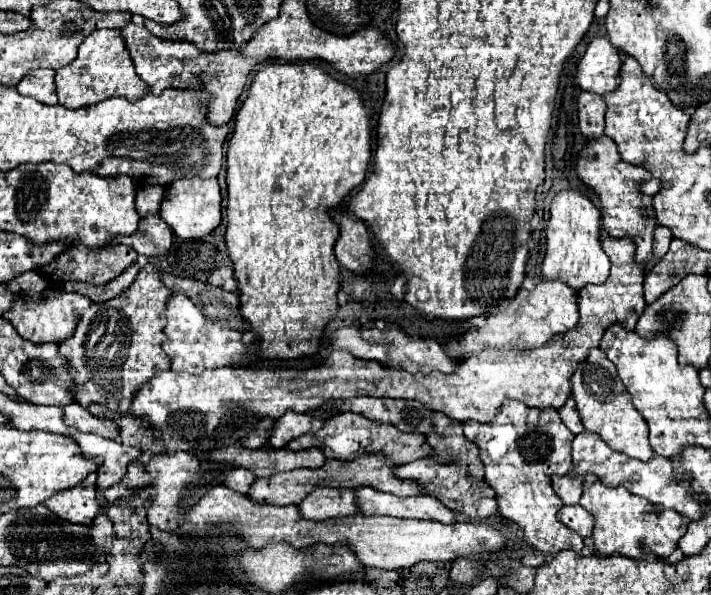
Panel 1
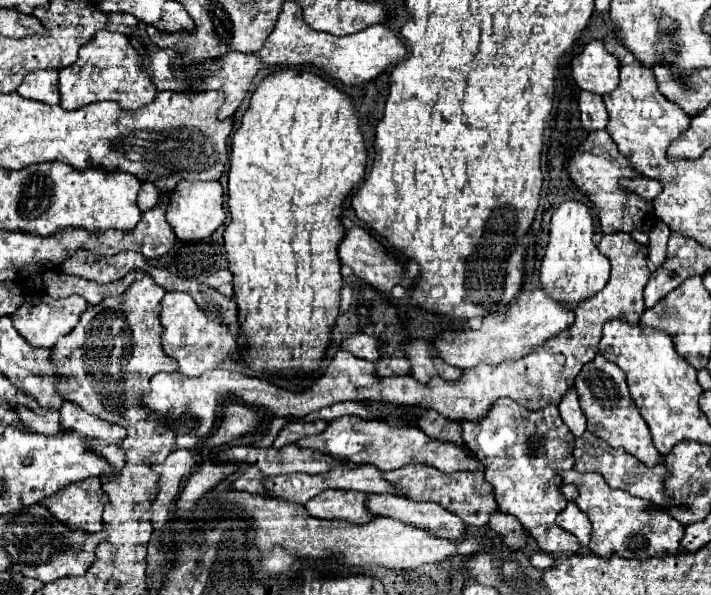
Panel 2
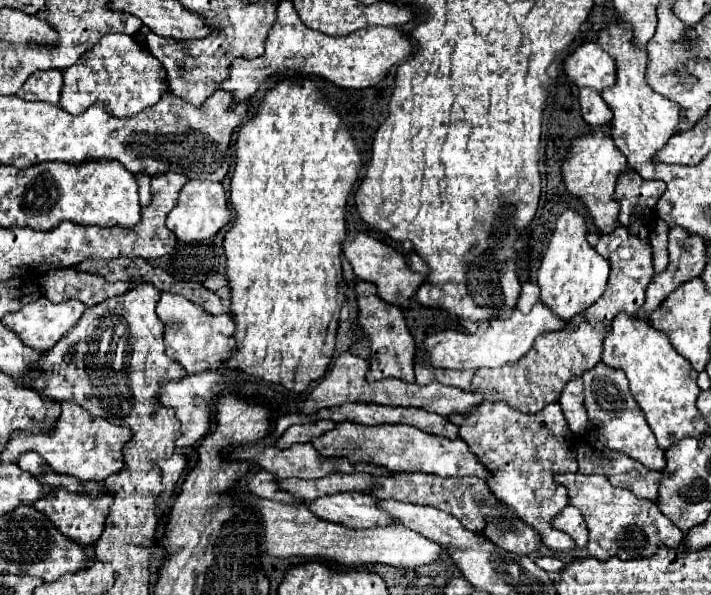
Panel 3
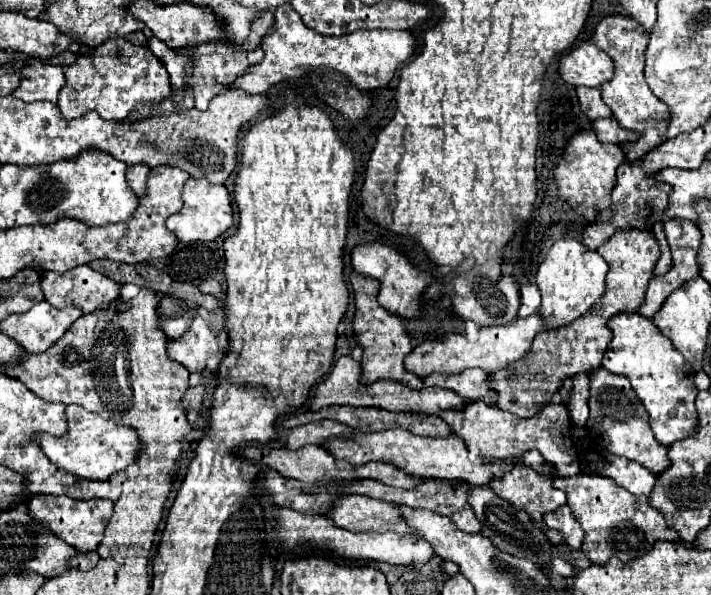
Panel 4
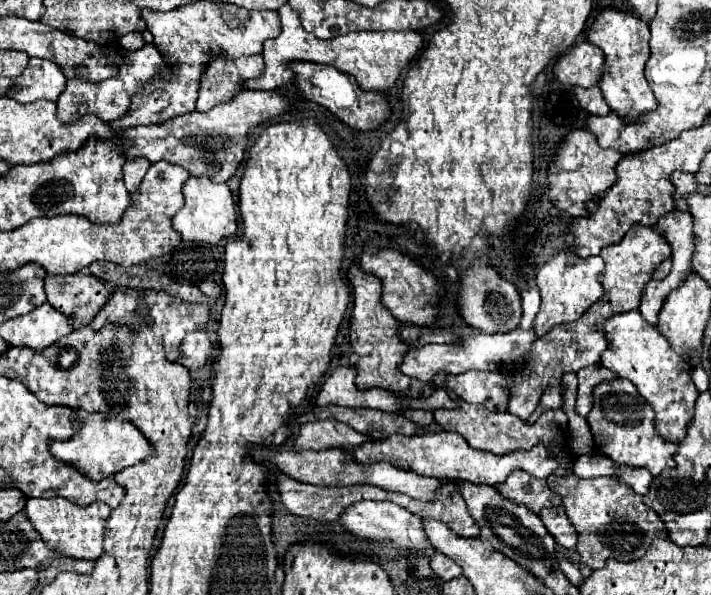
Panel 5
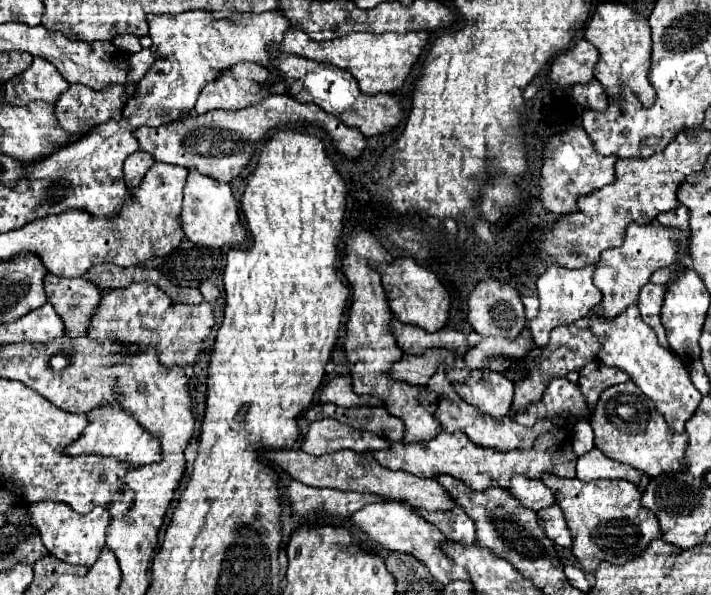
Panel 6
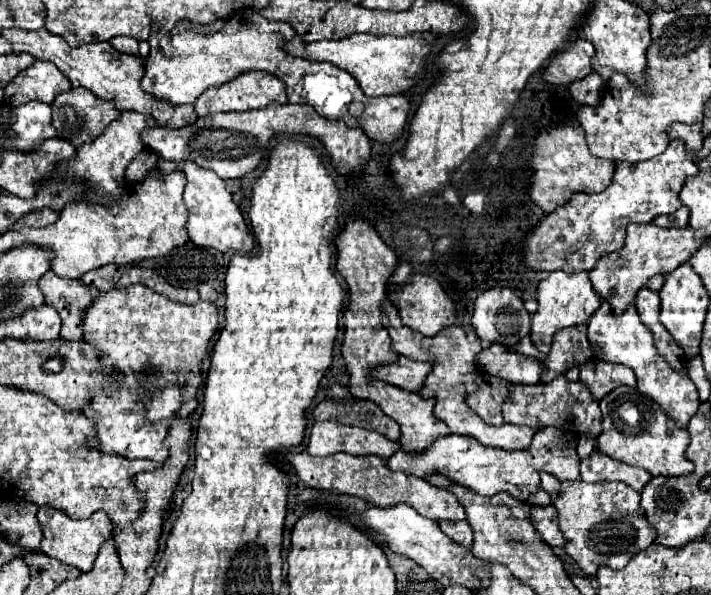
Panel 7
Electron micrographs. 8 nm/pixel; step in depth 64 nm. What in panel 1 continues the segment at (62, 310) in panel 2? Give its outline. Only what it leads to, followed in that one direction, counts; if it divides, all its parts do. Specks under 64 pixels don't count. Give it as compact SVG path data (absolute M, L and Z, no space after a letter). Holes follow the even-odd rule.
M46 288L40 296L16 296L16 300L12 302L12 308L8 312L4 312L2 318L6 318L16 328L16 332L26 340L32 340L36 344L40 344L40 342L60 344L72 336L82 312L88 310L90 304L92 304L92 300L88 300L86 296L82 296L78 292Z

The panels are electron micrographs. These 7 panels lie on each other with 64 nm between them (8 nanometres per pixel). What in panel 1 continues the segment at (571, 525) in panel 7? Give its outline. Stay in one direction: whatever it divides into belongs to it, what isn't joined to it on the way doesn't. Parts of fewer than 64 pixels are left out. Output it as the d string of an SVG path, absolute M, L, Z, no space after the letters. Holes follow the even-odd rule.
M588 480L588 484L584 484L584 496L580 498L580 504L596 520L592 534L594 548L604 556L620 554L640 560L644 554L654 554L658 558L668 558L676 550L676 544L684 536L688 526L688 520L678 512L644 502L642 498L628 492L624 486L610 488L596 480Z

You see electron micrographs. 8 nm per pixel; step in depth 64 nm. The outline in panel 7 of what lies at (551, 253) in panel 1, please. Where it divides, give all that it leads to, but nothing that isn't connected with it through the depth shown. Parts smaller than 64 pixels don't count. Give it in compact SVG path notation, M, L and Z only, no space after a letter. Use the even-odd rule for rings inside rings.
M554 270L548 274L548 278L540 280L536 300L538 300L538 312L532 316L530 338L542 354L548 352L548 348L552 344L552 334L556 330L576 326L576 324L586 324L590 320L592 312L596 312L596 308L602 304L600 296L596 294L596 290L590 284L588 272L570 272L568 274L562 270Z

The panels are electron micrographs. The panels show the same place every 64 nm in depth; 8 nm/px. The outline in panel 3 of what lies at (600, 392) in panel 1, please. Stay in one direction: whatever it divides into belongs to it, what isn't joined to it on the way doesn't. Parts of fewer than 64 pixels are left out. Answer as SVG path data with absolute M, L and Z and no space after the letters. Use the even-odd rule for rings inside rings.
M596 364L594 368L582 374L584 382L584 408L588 412L588 434L600 440L612 450L624 450L630 458L638 460L650 470L662 470L666 466L664 452L658 448L656 438L640 412L640 406L634 402L628 390L628 378L622 370L608 368L606 364Z

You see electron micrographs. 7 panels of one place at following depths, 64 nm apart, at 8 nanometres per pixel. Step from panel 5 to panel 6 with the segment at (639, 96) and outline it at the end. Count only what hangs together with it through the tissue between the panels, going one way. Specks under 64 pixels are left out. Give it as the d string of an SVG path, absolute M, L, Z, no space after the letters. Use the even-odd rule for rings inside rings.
M606 2L600 4L594 18L590 20L586 32L586 40L594 44L600 52L600 60L596 66L596 80L604 86L604 92L608 94L608 100L624 100L622 90L630 88L634 96L642 102L642 106L652 106L656 100L654 88L650 86L646 72L650 68L650 26L648 18L642 14L636 14L628 6Z

